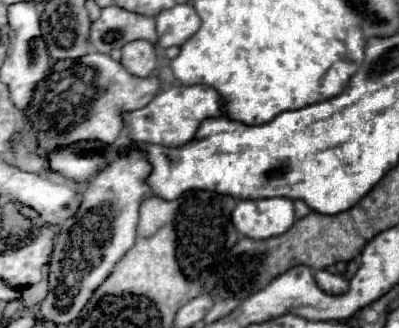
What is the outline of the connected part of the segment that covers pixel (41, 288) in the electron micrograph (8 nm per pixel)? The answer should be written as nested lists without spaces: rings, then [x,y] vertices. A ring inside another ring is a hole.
[[[45,266],[43,270],[45,270],[45,272],[43,272],[43,280],[41,280],[41,282],[37,282],[37,284],[33,284],[33,286],[21,290],[21,300],[23,300],[23,304],[25,304],[27,308],[31,308],[31,306],[35,306],[35,304],[41,304],[41,300],[43,300],[43,298],[47,296],[47,292],[49,292],[49,288],[47,288],[47,266]]]

